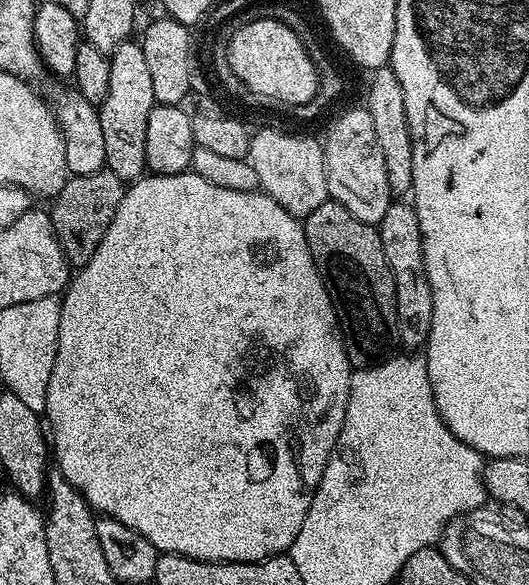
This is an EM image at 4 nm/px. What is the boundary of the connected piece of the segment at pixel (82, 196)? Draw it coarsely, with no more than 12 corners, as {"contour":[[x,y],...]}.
{"contour":[[73,175],[51,200],[64,256],[79,269],[106,237],[126,184]]}

